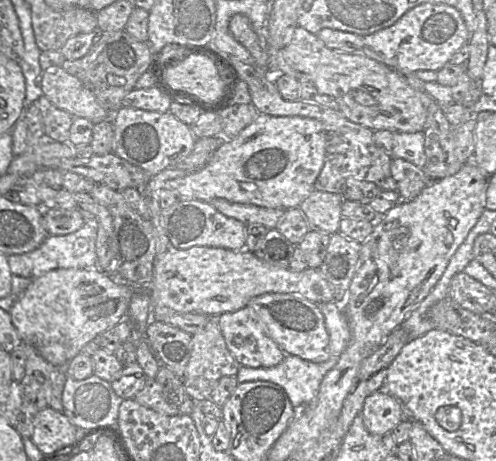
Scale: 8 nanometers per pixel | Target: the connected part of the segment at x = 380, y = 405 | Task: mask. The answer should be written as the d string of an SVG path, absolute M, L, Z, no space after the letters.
M378 391L365 399L360 416L372 435L389 434L404 420L412 420L403 405L386 391Z

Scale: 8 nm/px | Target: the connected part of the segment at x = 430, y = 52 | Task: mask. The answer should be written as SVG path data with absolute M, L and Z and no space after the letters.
M424 3L408 10L392 26L369 35L325 28L317 36L330 49L365 56L402 75L408 75L420 70L438 71L446 66L452 55L468 42L469 31L455 7L442 3Z

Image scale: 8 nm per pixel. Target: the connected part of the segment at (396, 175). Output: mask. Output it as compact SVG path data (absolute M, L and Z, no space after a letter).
M399 158L391 161L391 175L397 183L401 201L414 199L430 184L422 168Z

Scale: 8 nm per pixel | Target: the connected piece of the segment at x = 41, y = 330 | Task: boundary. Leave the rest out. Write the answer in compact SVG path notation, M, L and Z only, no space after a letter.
M70 268L51 270L35 279L11 307L11 320L23 343L35 348L38 354L54 366L65 366L84 346L124 320L134 290L116 284L105 272L96 268Z

